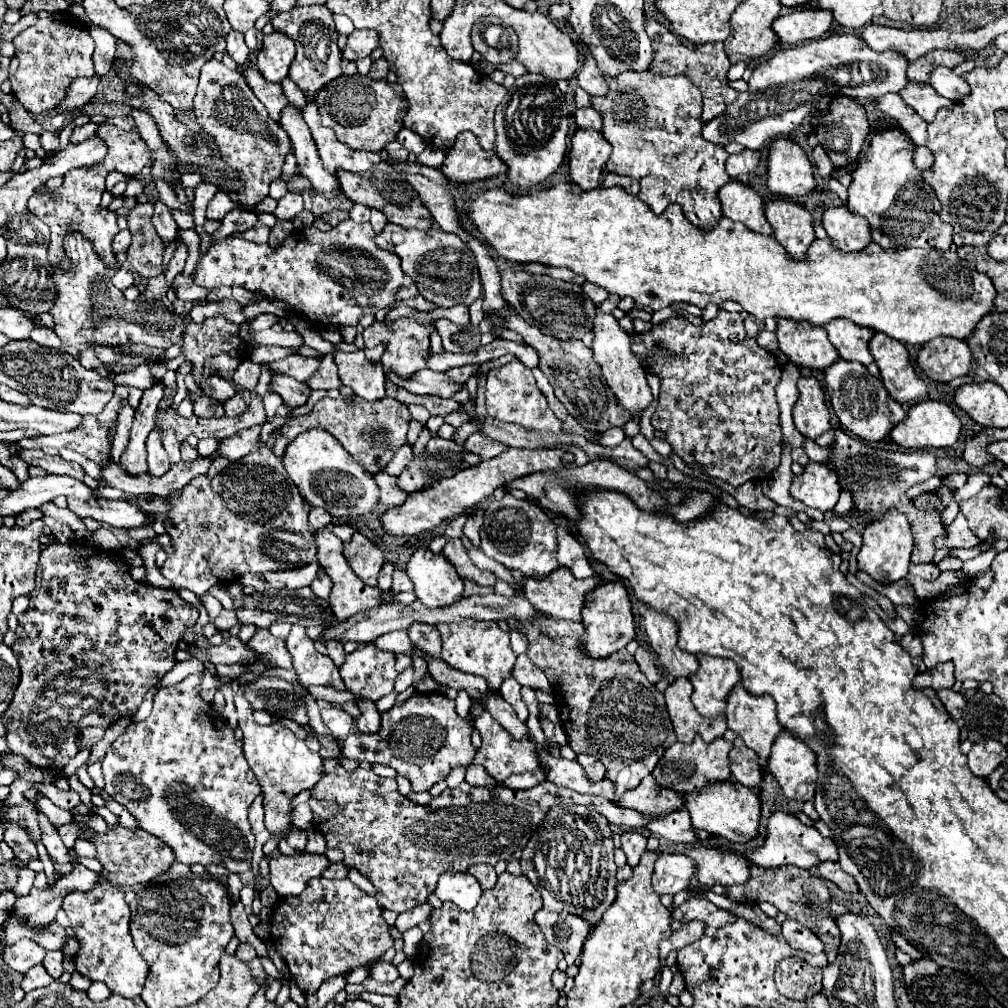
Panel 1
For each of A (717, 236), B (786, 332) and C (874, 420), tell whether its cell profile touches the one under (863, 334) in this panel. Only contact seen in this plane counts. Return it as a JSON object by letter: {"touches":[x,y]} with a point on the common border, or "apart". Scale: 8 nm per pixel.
{"A":{"touches":[854,322]},"B":{"touches":[832,343]},"C":{"touches":[854,360]}}

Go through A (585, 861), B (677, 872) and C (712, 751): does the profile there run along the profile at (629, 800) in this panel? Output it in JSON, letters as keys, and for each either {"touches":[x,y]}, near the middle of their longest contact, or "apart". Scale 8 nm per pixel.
{"A":"apart","B":"apart","C":{"touches":[664,787]}}

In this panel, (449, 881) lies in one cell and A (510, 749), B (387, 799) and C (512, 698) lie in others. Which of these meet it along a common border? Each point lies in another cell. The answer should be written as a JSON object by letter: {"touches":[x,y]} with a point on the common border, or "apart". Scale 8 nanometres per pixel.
{"A":"apart","B":{"touches":[443,872]},"C":"apart"}

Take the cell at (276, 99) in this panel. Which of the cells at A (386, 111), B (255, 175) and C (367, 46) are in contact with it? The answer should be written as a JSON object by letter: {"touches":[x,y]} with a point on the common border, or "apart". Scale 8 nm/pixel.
{"A":"apart","B":{"touches":[257,98]},"C":"apart"}

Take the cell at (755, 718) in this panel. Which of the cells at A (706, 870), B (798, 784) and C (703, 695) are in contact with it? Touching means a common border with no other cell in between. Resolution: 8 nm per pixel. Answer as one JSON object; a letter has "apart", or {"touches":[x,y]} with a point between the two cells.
{"A":"apart","B":{"touches":[772,745]},"C":{"touches":[727,697]}}

